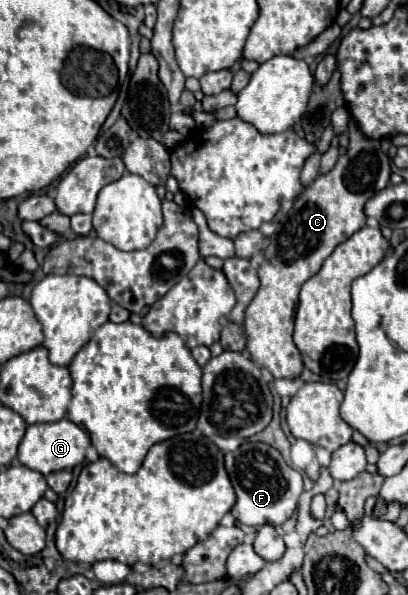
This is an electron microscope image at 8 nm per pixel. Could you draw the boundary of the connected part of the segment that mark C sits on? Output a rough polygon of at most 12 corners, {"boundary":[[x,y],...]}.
{"boundary":[[349,117],[349,147],[295,199],[245,311],[251,359],[303,369],[301,285],[365,227],[389,157]]}

